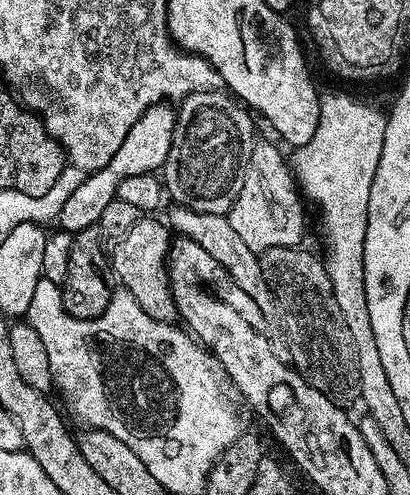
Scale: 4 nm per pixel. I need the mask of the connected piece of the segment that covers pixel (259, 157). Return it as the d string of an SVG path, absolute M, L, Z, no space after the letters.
M257 139L251 148L242 194L228 211L230 226L257 254L274 246L295 248L304 236L304 208L300 205L301 193L290 171L289 161L268 140Z

